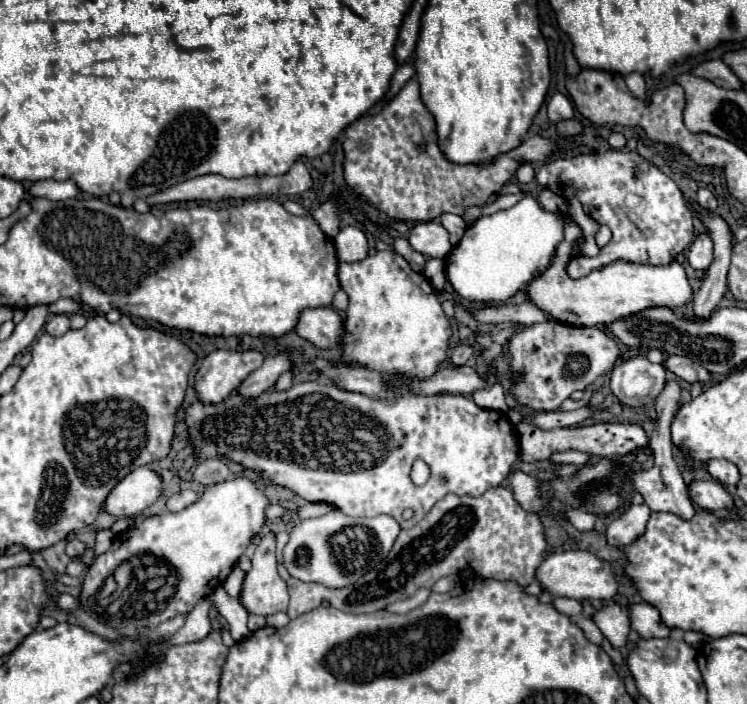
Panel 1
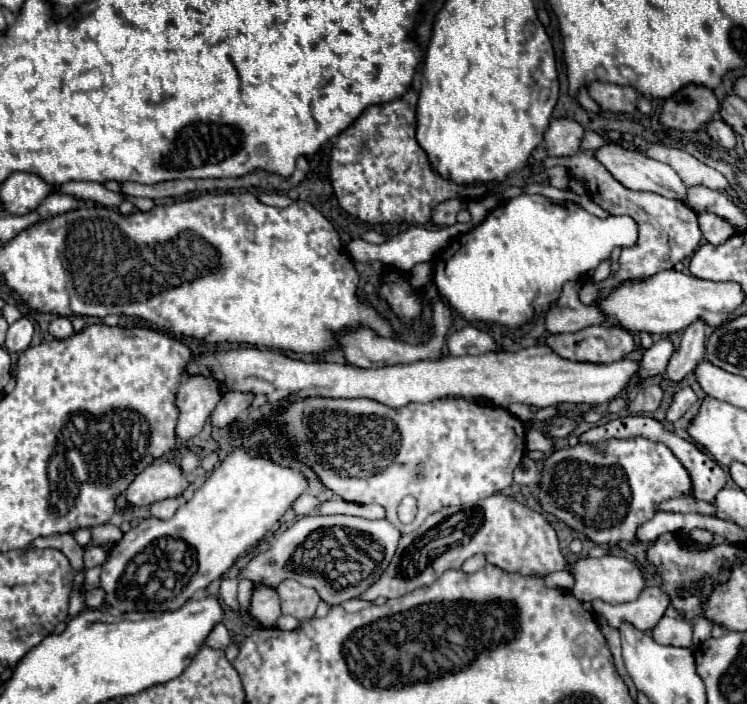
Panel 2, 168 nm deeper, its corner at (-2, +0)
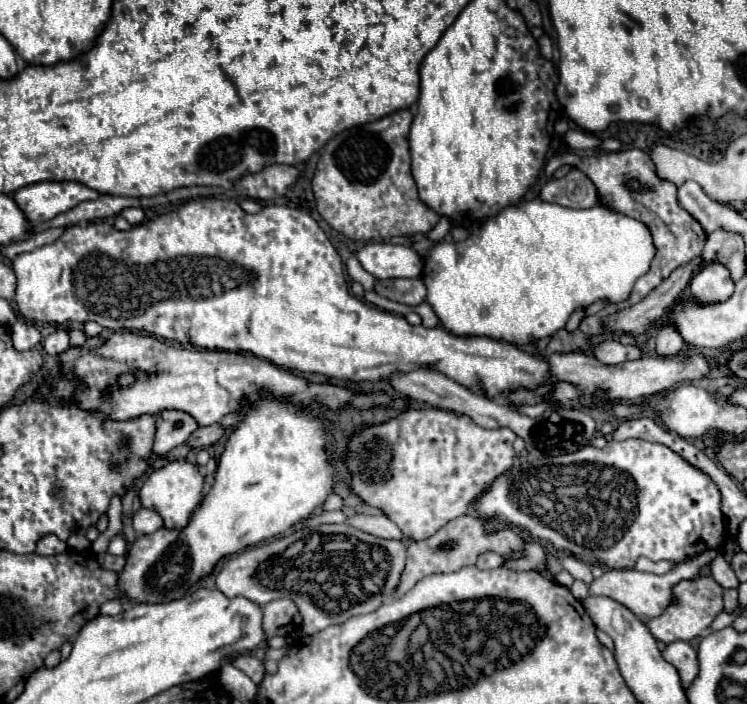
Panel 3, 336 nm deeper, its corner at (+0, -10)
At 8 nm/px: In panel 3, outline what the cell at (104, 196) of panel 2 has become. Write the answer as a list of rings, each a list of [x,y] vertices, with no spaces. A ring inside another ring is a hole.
[[[125,208],[125,210],[121,210],[121,216],[123,216],[129,224],[141,224],[143,218],[145,218],[145,214],[143,214],[141,208]]]

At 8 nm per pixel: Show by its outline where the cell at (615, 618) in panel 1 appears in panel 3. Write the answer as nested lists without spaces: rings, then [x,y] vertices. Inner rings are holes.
[[[697,576],[693,580],[681,580],[673,586],[673,600],[665,608],[663,614],[645,620],[649,632],[655,636],[655,640],[661,640],[665,644],[675,640],[693,640],[703,630],[709,628],[711,620],[723,610],[723,588],[715,582],[715,578],[709,576]]]

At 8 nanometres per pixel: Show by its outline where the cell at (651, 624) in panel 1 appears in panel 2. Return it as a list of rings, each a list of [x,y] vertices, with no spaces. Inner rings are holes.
[[[665,616],[657,628],[653,628],[653,640],[657,644],[667,644],[667,646],[677,646],[677,648],[693,648],[693,630],[685,620],[679,618],[669,618]]]

